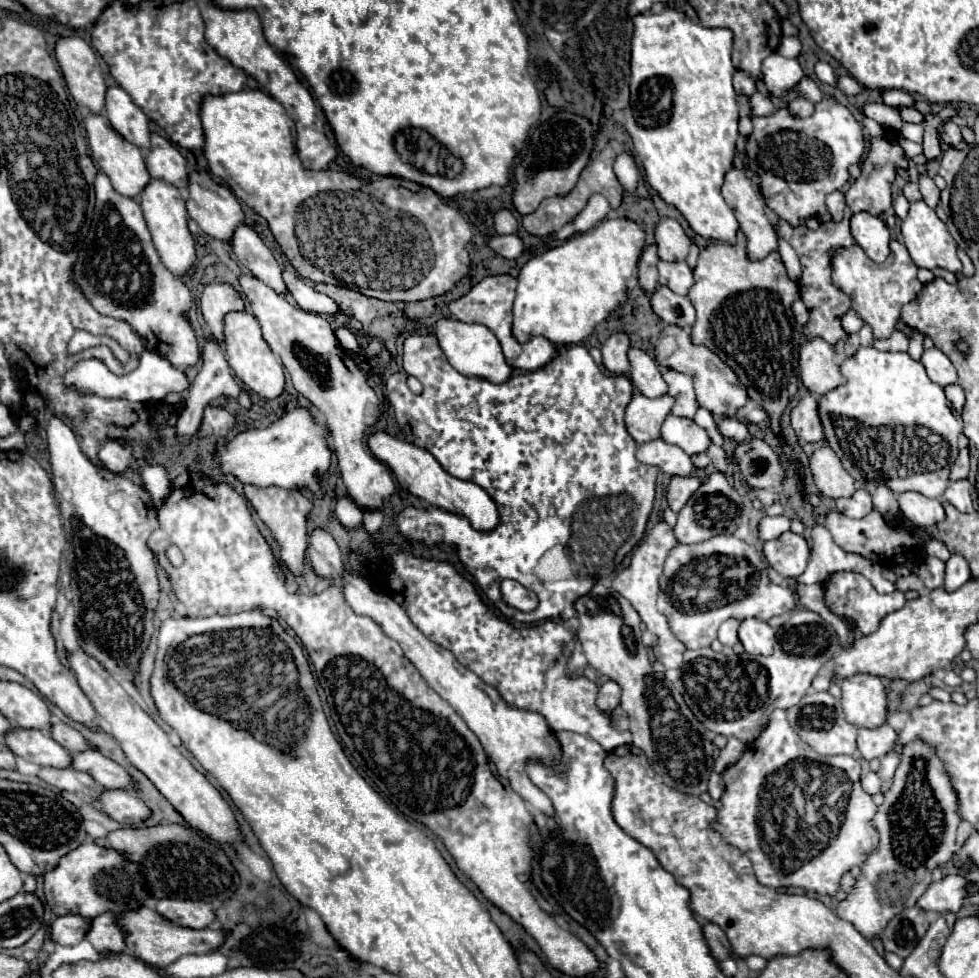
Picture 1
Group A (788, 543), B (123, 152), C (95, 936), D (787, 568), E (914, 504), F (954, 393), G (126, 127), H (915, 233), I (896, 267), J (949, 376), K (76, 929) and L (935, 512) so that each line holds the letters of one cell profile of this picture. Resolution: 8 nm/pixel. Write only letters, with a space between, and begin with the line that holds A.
A D
B
C
E L
F
G
H
I
J
K

